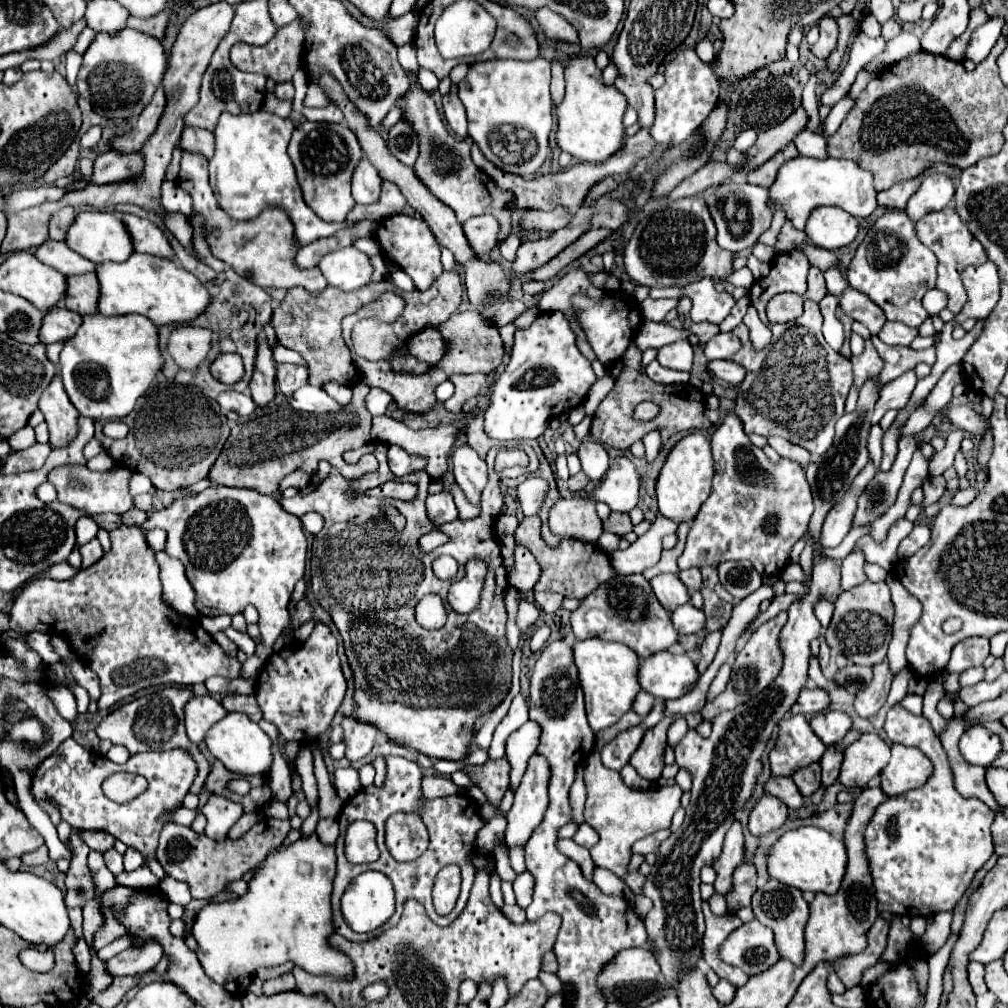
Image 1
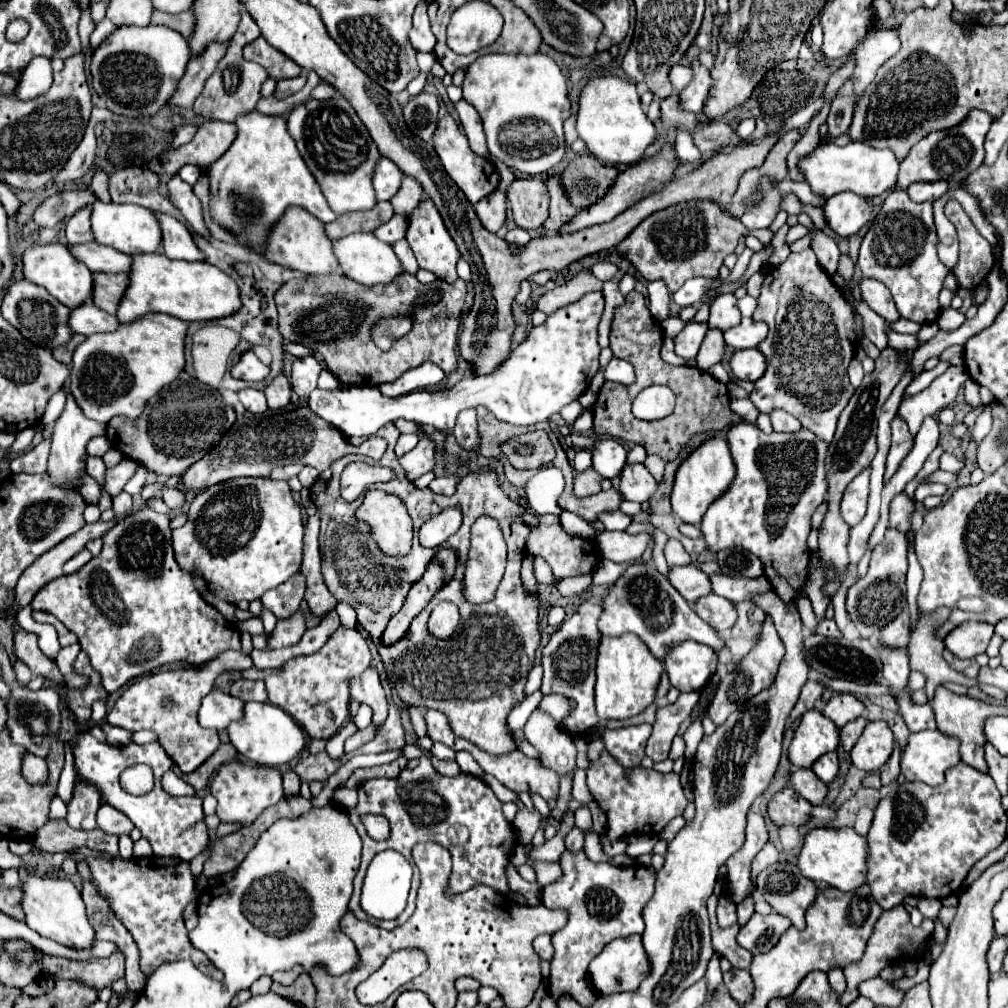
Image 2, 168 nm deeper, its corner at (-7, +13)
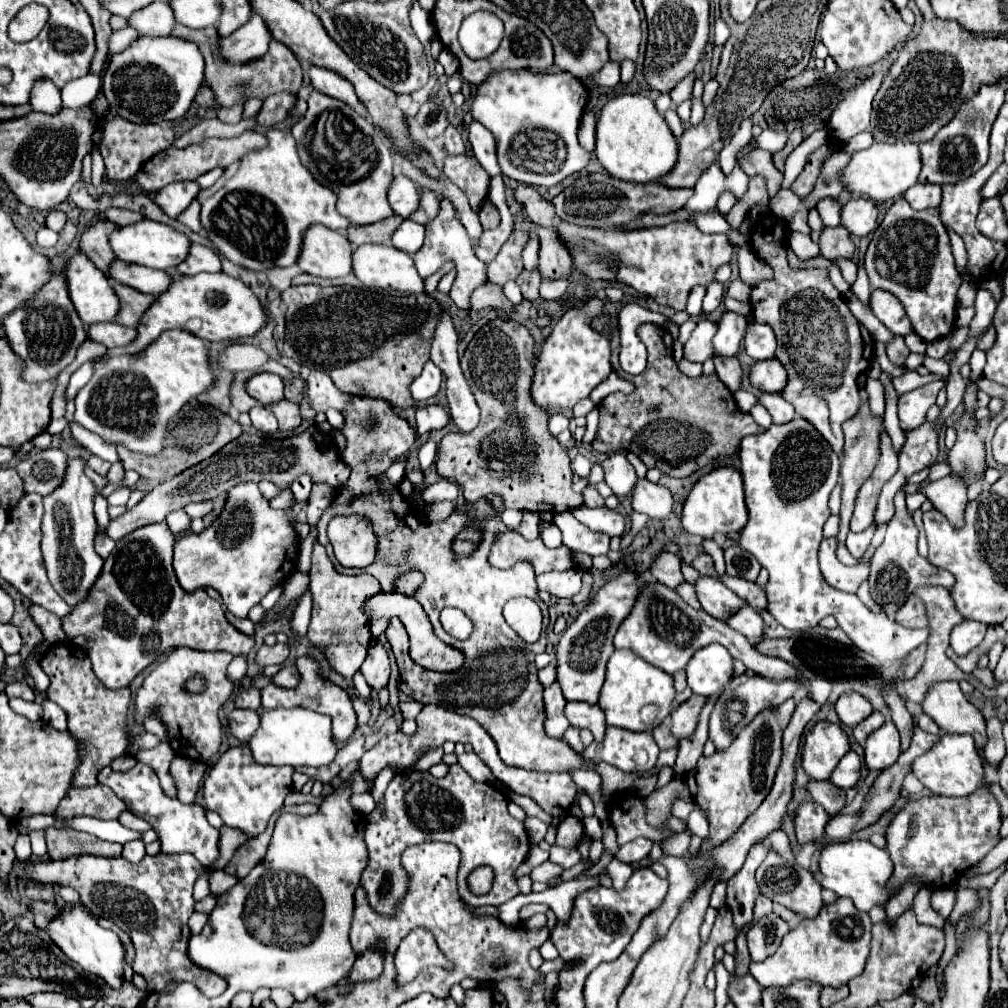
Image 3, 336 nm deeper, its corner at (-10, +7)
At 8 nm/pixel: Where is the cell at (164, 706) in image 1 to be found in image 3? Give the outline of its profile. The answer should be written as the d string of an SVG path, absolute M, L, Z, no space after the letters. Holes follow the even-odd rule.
M175 648L137 690L135 724L143 724L149 716L155 716L167 726L167 738L175 754L195 762L211 760L221 746L219 708L233 692L233 682L227 678L231 658L233 656L229 652L195 652L191 648ZM193 676L205 680L205 690L199 694L185 688L187 680Z

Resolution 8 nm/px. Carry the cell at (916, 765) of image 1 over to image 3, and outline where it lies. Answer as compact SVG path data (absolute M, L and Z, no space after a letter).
M943 734L939 742L935 742L925 754L917 756L911 766L917 780L929 788L933 794L939 796L969 796L979 786L985 784L985 772L983 772L983 758L979 756L971 736L963 734Z

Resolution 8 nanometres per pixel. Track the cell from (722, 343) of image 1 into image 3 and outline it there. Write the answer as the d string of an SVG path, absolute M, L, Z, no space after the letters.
M757 322L749 324L747 334L745 334L745 352L753 360L773 358L775 348L777 348L777 340L775 340L773 330L767 324L757 324Z

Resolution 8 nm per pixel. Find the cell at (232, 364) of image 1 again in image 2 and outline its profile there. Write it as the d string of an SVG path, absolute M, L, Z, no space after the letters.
M244 352L240 362L232 366L232 376L240 378L244 382L262 382L270 374L270 368L264 366L254 352Z

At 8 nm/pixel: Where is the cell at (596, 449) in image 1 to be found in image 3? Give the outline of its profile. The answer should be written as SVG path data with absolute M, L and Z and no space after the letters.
M623 452L609 454L609 458L605 458L601 466L605 470L605 482L615 496L625 496L631 492L631 488L635 486L637 474Z

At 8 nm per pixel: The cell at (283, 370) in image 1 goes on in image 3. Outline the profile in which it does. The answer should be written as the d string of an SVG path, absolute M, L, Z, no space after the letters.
M311 370L309 378L305 380L305 392L307 392L307 402L315 412L325 412L327 408L337 408L343 410L349 396L343 394L333 382L331 378L321 372L321 370Z

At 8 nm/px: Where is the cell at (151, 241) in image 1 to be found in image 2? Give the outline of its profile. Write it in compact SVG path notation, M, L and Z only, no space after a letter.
M156 214L162 234L164 234L164 254L172 260L186 260L186 262L202 262L204 252L198 250L190 228L178 222L168 214Z

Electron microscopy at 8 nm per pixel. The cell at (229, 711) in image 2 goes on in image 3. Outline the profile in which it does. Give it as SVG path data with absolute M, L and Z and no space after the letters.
M233 710L229 714L229 730L231 734L239 740L239 742L247 742L253 734L255 734L255 728L259 726L259 714L255 710Z

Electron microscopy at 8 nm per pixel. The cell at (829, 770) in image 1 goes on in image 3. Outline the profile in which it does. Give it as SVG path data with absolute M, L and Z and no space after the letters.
M873 712L869 718L865 718L861 724L857 724L857 726L853 728L855 740L857 740L859 744L865 744L867 736L869 736L873 730L877 730L883 722L885 722L885 716L883 716L881 712Z

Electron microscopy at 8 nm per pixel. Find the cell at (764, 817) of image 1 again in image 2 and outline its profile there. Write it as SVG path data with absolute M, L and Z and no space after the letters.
M792 786L784 788L768 804L768 814L772 822L778 826L784 826L784 824L802 826L810 820L810 812L812 812L812 804L804 800Z

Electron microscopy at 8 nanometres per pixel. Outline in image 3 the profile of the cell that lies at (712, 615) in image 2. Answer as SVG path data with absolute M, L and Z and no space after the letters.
M741 606L737 612L731 612L725 624L737 632L741 632L745 638L761 640L763 636L763 620L757 610L751 606Z

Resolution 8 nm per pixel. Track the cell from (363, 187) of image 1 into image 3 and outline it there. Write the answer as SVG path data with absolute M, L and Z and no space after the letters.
M403 174L393 176L393 182L387 190L387 198L389 198L389 204L395 210L395 214L399 214L403 218L407 218L411 212L415 212L417 204L419 204L419 194L417 194L415 184Z

